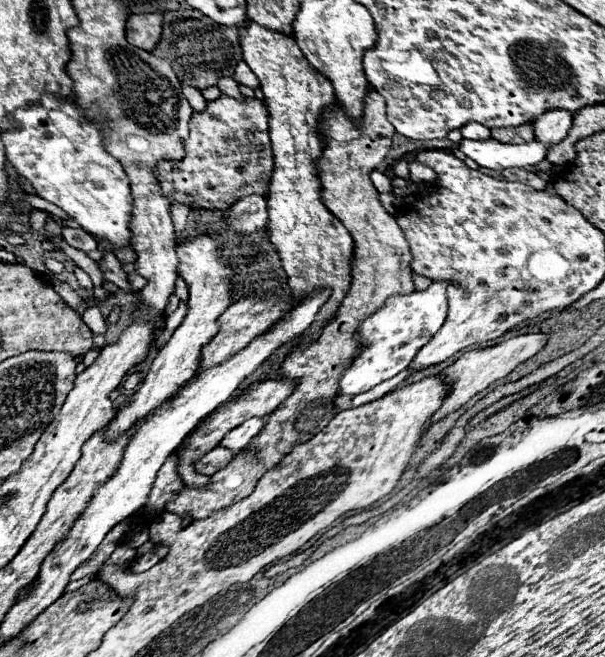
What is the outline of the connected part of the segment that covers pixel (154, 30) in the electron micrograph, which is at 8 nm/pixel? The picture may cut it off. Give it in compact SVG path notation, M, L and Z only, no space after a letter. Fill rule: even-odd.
M162 12L130 14L126 24L126 38L130 44L152 52L162 38Z

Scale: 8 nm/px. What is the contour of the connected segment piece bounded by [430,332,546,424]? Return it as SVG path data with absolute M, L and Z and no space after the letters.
M530 332L530 334L520 334L520 336L514 336L506 342L500 342L500 344L494 344L494 346L486 346L486 348L472 348L472 350L466 350L454 364L450 364L446 370L444 370L444 376L448 376L454 386L450 390L450 394L446 396L444 404L440 406L440 410L432 416L430 424L432 422L438 422L442 420L446 414L454 412L456 408L460 408L464 402L468 402L476 392L482 392L484 388L488 388L492 382L504 378L506 374L510 374L520 362L532 358L546 342L546 332Z

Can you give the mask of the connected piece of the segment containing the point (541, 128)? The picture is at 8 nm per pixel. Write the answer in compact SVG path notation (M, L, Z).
M546 110L546 114L538 116L534 122L536 140L558 144L562 138L566 138L572 124L574 114L570 114L568 110Z

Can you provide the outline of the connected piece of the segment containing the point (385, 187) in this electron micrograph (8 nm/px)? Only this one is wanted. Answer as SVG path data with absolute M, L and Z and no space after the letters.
M374 170L374 172L372 172L372 182L374 182L374 186L376 186L378 192L388 192L388 190L392 190L390 178L388 178L384 172Z

